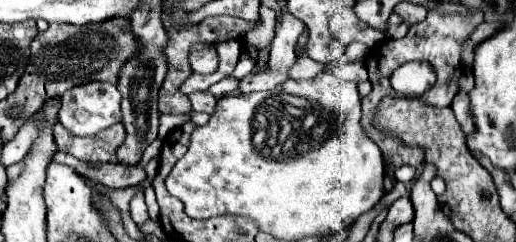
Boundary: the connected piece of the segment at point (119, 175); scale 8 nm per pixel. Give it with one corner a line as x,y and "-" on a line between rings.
59,151
55,155
55,161
73,167
83,177
95,179
95,181
99,181
107,187
115,187
115,189
129,187
129,185
139,185
143,181
141,173
125,173
127,165
85,165
83,161
79,161
75,157
69,157
63,151

